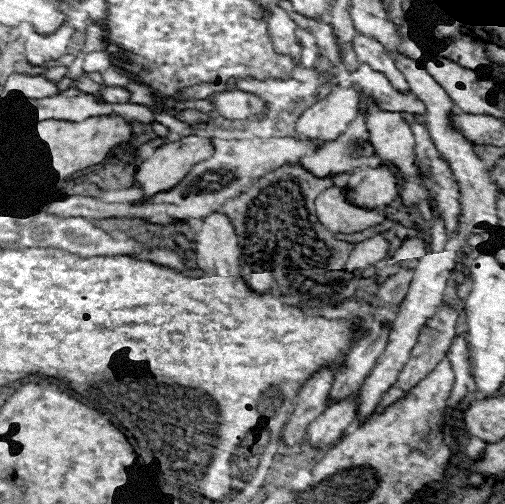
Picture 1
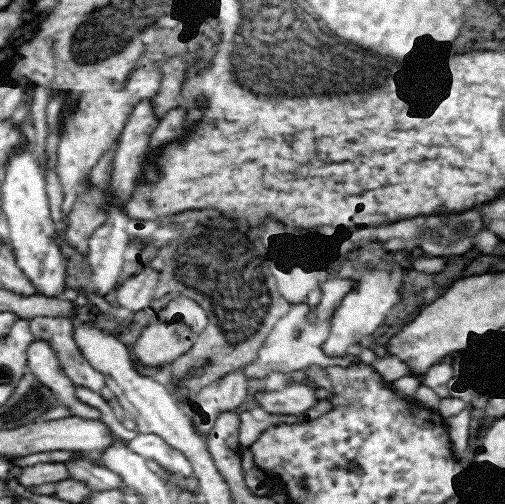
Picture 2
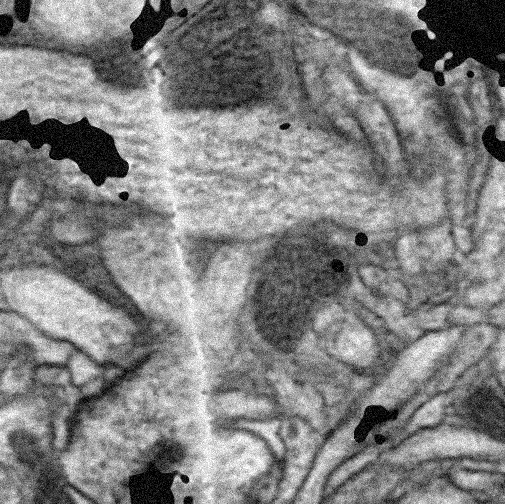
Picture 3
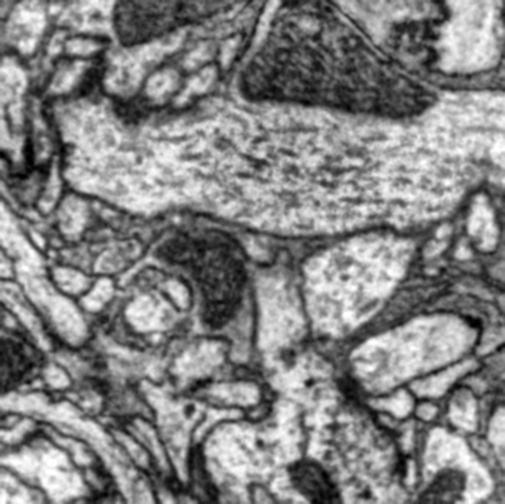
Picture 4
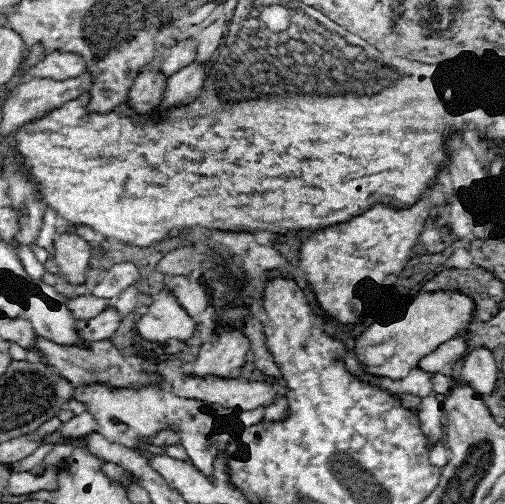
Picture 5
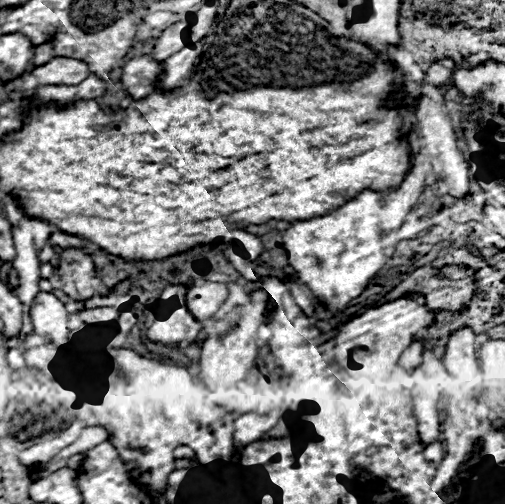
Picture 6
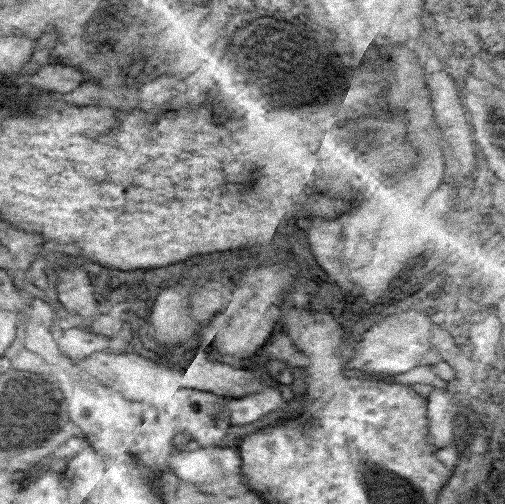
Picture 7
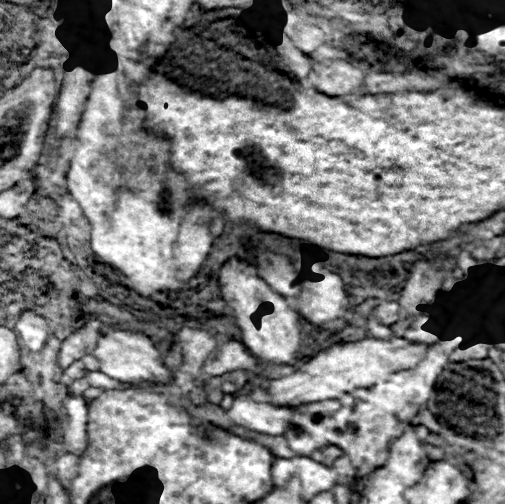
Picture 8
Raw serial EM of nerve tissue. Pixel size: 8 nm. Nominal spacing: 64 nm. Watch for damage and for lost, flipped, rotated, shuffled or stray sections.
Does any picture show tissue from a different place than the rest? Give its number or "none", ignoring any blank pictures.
none

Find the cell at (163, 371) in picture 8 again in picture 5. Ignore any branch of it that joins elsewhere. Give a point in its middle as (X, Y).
(431, 319)

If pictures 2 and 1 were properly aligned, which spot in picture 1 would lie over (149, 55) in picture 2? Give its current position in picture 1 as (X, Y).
(307, 460)

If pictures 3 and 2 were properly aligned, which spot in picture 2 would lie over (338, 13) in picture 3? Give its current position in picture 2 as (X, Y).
(151, 1)

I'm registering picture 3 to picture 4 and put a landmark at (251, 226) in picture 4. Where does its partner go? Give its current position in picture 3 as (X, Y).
(258, 237)

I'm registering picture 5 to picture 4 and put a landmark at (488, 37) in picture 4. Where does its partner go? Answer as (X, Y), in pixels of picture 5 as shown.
(454, 5)

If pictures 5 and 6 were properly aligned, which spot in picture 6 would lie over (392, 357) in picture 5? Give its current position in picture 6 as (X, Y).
(377, 349)

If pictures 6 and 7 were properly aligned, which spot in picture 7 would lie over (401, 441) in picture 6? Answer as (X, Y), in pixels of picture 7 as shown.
(416, 441)

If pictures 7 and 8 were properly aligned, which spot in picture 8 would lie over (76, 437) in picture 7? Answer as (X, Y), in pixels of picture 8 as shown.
(419, 425)

